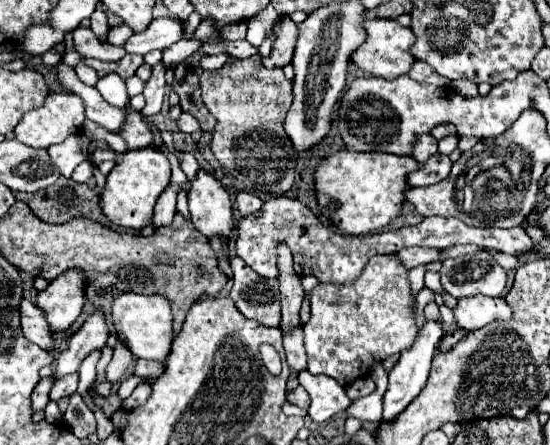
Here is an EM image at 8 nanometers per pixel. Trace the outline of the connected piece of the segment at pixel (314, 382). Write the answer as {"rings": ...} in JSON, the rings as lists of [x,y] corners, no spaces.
{"rings":[[[300,372],[298,382],[310,394],[312,404],[308,408],[308,416],[318,424],[326,422],[336,412],[346,410],[350,406],[350,402],[352,402],[346,396],[344,386],[340,386],[330,376],[324,376],[324,374],[314,376],[314,374],[308,374],[308,372]]]}

